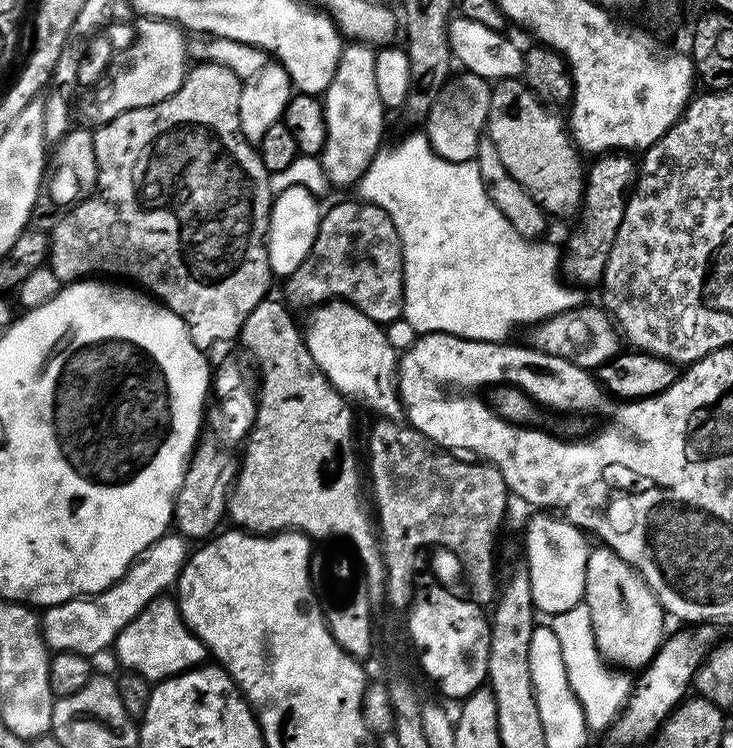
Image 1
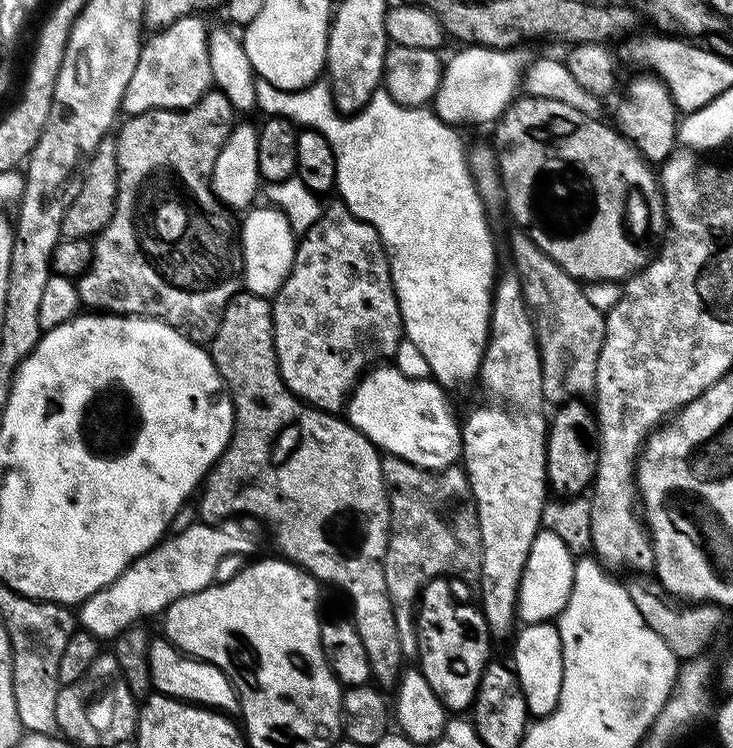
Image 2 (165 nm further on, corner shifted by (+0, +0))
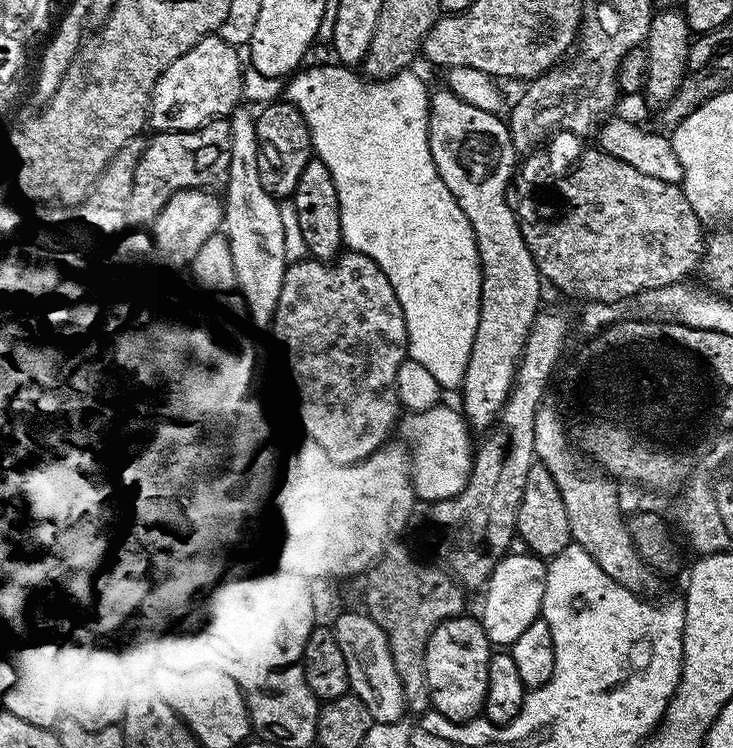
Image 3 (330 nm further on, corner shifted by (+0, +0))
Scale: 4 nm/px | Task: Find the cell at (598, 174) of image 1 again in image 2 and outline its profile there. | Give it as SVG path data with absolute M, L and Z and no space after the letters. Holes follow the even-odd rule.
M640 74L628 84L620 105L616 108L614 127L623 134L645 160L659 166L678 148L678 109L670 90L659 76Z

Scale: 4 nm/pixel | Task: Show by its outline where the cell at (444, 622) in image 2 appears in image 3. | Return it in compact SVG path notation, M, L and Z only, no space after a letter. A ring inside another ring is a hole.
M465 614L456 616L453 620L444 620L432 631L426 646L426 678L431 707L436 707L441 712L439 715L453 724L467 724L468 721L477 719L483 713L486 702L488 667L494 648L484 632L483 623L479 619L471 620L470 616Z

